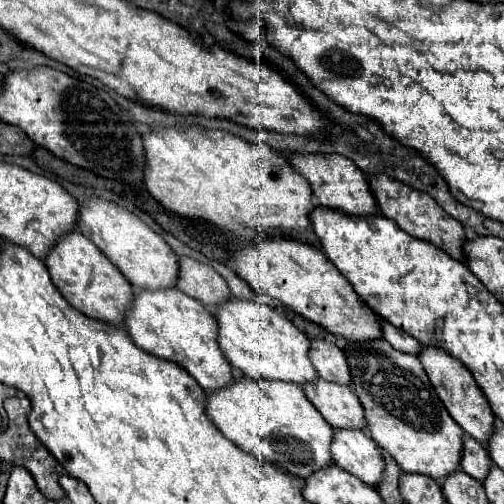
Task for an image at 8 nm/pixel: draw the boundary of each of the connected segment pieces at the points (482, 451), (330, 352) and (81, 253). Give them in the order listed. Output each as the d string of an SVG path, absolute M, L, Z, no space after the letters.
M464 435L464 451L462 451L460 467L462 467L462 471L466 471L470 477L474 477L478 481L482 481L492 467L486 447L480 445L476 439L472 439L470 435Z
M312 339L308 357L312 359L312 365L316 367L316 371L322 379L334 381L340 385L350 383L348 363L344 359L344 351L338 345L328 343L324 339Z
M76 229L64 233L48 251L44 263L48 267L52 283L60 289L60 293L72 307L88 317L122 325L124 313L134 297L134 289L118 271L118 267L114 267L88 237L80 235L80 231Z

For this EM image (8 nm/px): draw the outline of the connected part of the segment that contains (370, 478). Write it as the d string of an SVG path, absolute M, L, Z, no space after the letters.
M334 429L330 453L336 465L362 479L366 485L374 487L382 479L384 459L380 447L364 431Z

